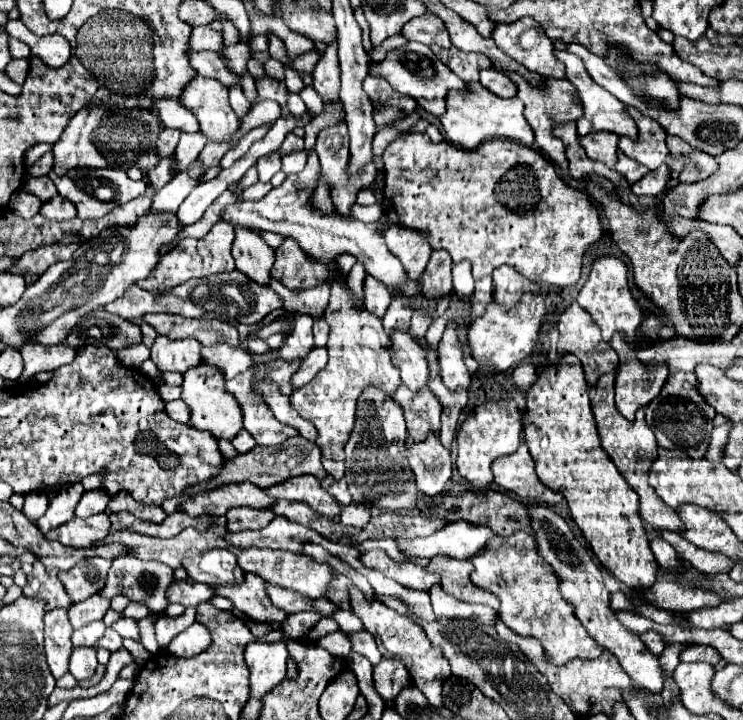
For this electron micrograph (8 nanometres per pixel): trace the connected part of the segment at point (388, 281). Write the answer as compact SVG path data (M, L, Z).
M309 151L307 153L307 167L297 173L297 175L289 175L279 187L273 187L263 199L259 201L243 201L241 205L229 205L225 207L223 211L223 219L233 223L237 221L237 225L249 225L251 229L261 229L261 231L273 231L273 233L279 233L283 237L293 237L297 239L297 243L307 251L307 253L313 253L315 257L337 257L339 253L351 253L355 255L367 269L369 275L381 279L391 293L395 293L397 297L409 297L409 301L413 301L413 307L433 307L433 301L431 299L425 299L421 297L419 289L417 289L417 283L415 281L407 281L405 277L405 271L403 271L403 265L401 261L387 249L385 245L385 237L383 233L379 231L379 225L377 223L363 223L363 221L357 221L357 219L343 219L339 213L337 217L321 217L319 213L313 213L313 209L309 209L309 193L313 193L313 181L317 181L317 173L321 173L321 165L319 165L319 158L315 151Z

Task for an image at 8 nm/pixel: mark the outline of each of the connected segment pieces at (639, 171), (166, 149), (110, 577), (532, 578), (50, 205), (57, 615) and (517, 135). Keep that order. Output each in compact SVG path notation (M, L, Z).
M619 151L619 159L617 159L615 169L617 169L629 183L639 181L639 179L649 171L645 165L641 165L641 163L637 163L637 161L633 161L633 159L629 159L629 157L623 155L621 151Z
M163 129L161 131L161 137L157 141L157 149L159 149L161 157L167 157L175 151L175 147L179 143L179 135L181 135L179 129Z
M119 555L113 559L113 565L109 569L105 586L100 594L107 599L112 599L116 595L125 595L131 601L145 601L145 605L149 605L151 613L163 613L167 607L165 589L171 579L173 579L173 569L159 561L141 561L131 555Z
M517 531L511 537L495 535L487 547L477 553L473 559L471 581L493 595L499 597L499 617L519 635L531 635L541 641L547 657L553 663L563 665L565 661L577 659L595 659L603 653L603 647L593 641L587 629L573 617L573 609L561 601L557 593L557 581L553 577L553 569L549 563L541 561L537 553L533 553L533 537L525 531Z
M55 195L49 201L41 203L39 215L47 217L47 219L53 219L53 221L65 221L65 219L73 219L77 215L77 211L75 211L71 201L63 199L61 195Z
M67 609L45 613L45 655L55 679L65 675L69 669L69 657L73 653L71 633L73 629L67 619Z
M465 83L465 91L449 91L445 97L445 113L439 115L441 129L449 141L463 149L475 149L481 141L493 139L493 137L505 137L513 139L523 145L533 145L533 129L523 117L523 105L517 97L513 99L501 99L489 93L481 83Z

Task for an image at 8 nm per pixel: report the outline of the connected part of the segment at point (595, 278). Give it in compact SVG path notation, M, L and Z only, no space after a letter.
M597 257L591 265L591 273L587 283L583 285L583 289L579 291L577 303L581 307L585 307L591 315L591 319L601 327L601 335L605 341L611 341L613 333L621 333L625 337L625 341L633 341L635 339L635 331L641 325L641 309L637 305L637 301L633 299L629 285L627 285L627 265L623 259L619 257Z

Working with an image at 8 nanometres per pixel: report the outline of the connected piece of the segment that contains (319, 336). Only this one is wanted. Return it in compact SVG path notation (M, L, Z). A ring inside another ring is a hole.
M323 315L315 317L313 335L315 335L315 347L325 347L325 345L327 345L327 339L329 339L329 325L327 325L327 321L325 321Z

